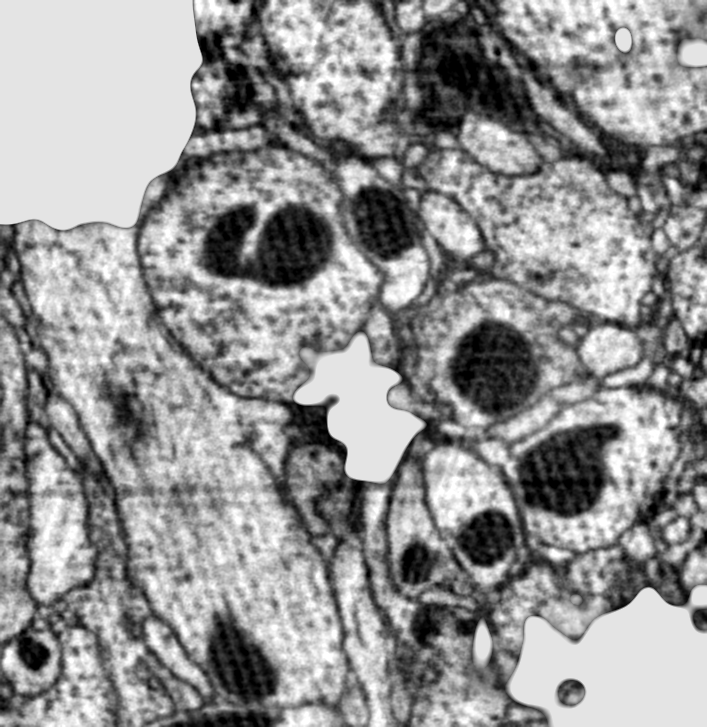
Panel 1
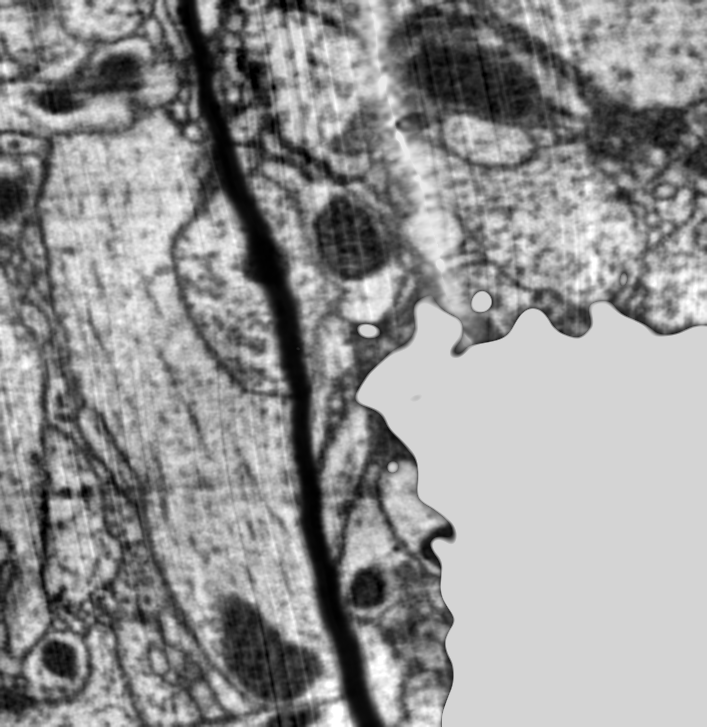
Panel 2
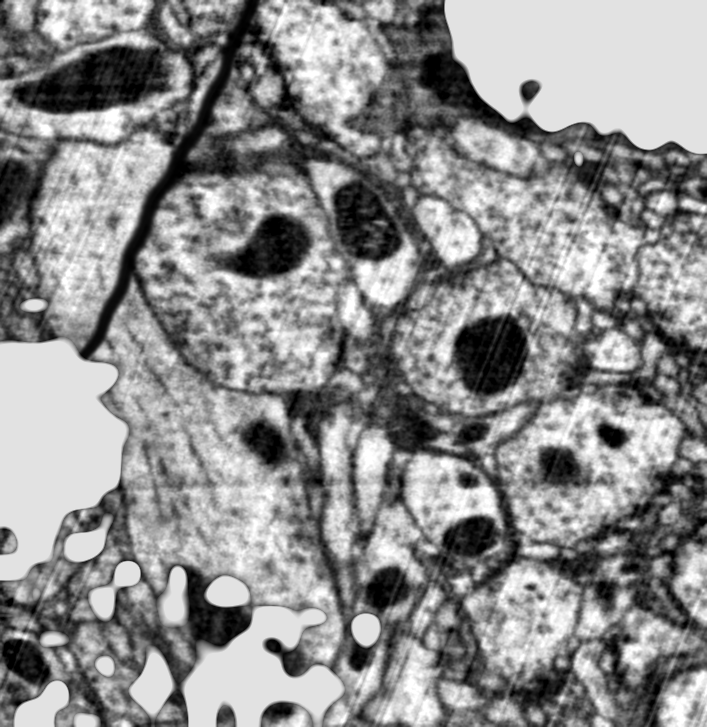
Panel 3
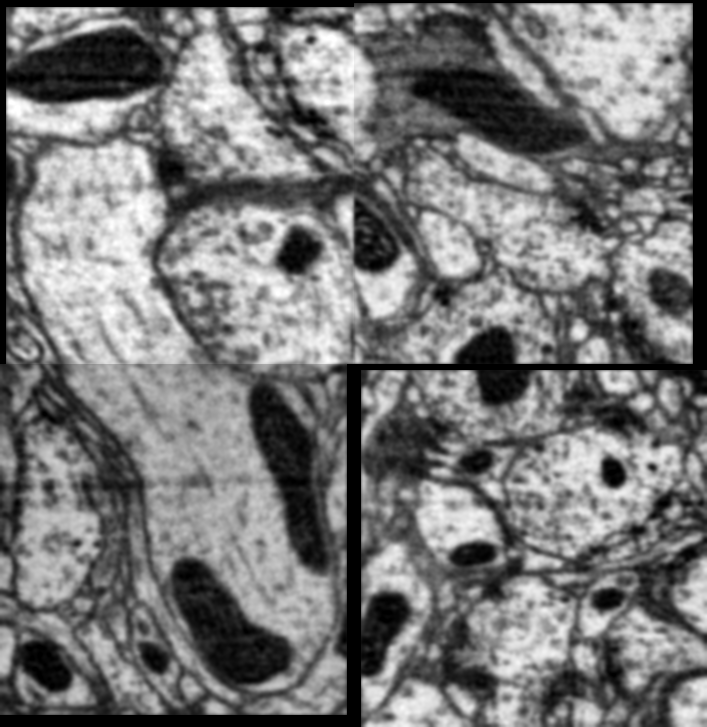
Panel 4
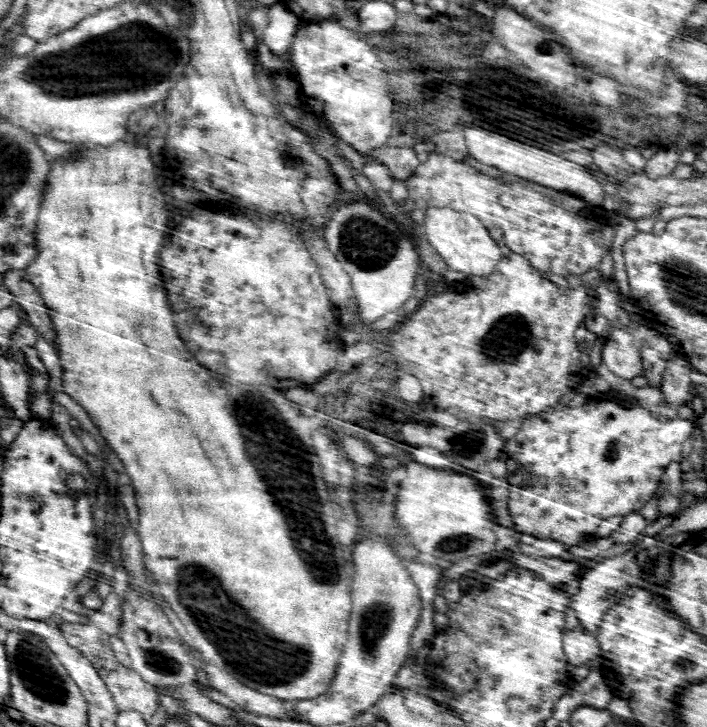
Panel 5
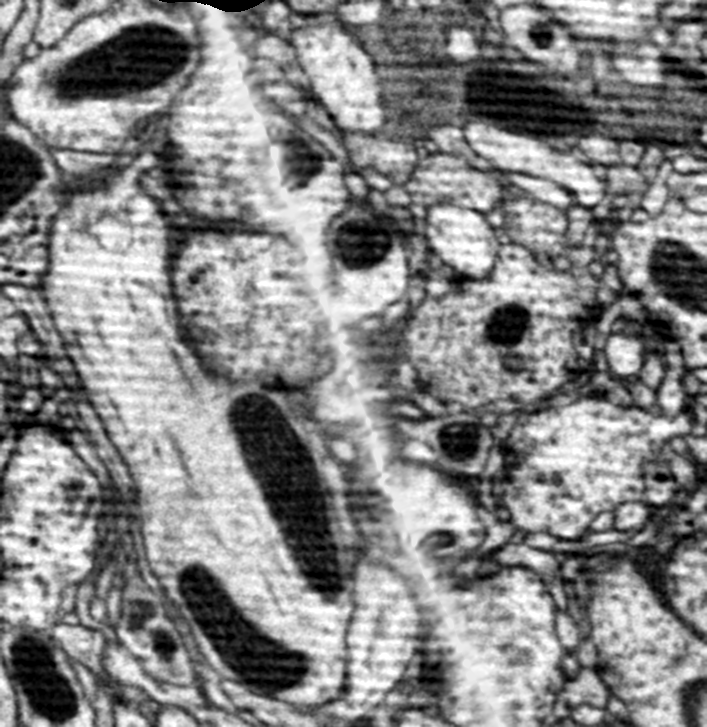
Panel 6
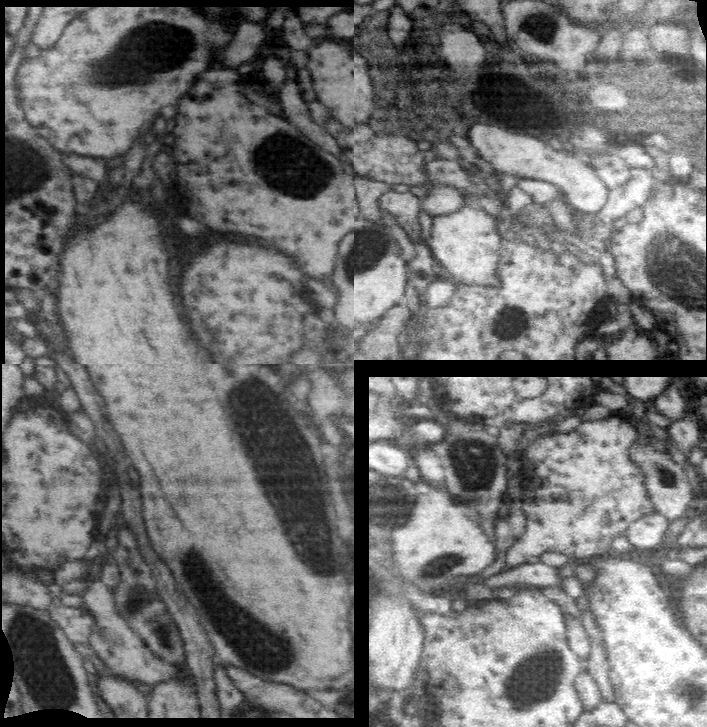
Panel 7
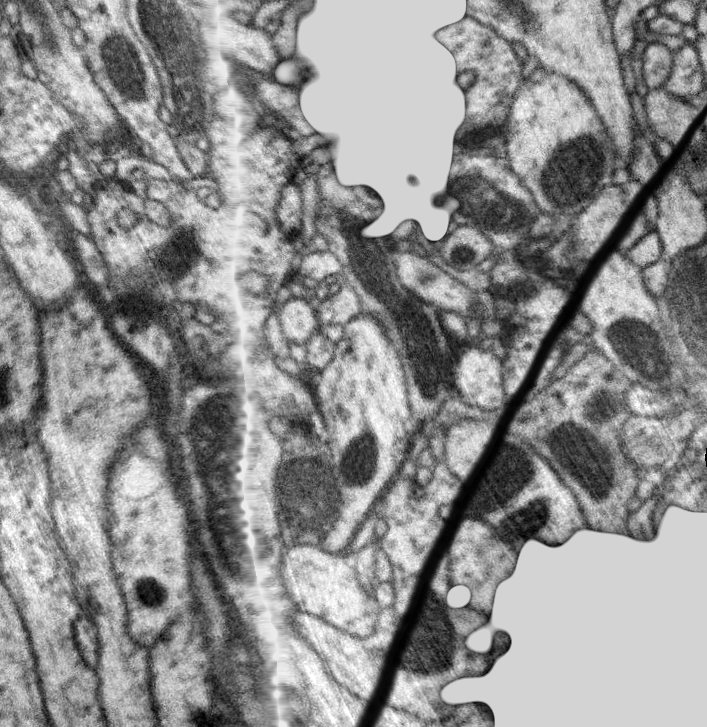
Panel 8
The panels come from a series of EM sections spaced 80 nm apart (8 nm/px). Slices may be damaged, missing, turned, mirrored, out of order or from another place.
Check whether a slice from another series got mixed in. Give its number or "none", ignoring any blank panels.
8

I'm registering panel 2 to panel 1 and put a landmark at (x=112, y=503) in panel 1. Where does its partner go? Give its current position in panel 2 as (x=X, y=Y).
(x=131, y=501)

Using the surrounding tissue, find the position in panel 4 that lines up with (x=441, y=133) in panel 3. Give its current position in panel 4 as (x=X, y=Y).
(x=442, y=143)

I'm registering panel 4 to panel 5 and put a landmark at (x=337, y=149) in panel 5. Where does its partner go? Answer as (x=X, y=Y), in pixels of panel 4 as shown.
(x=346, y=155)

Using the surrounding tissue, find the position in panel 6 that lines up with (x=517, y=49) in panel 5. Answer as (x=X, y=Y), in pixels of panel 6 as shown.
(x=514, y=43)

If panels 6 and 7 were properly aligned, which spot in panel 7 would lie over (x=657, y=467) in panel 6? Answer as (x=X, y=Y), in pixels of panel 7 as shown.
(x=675, y=486)

